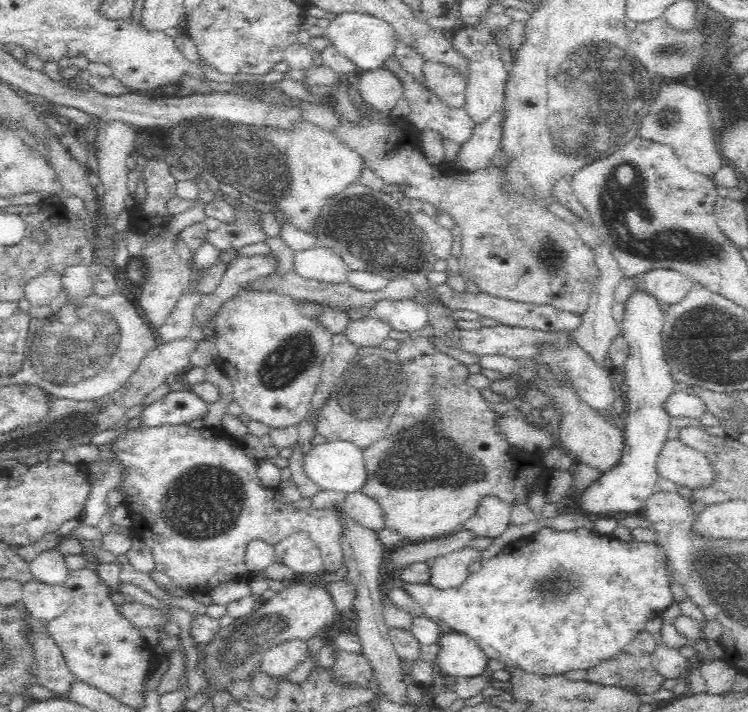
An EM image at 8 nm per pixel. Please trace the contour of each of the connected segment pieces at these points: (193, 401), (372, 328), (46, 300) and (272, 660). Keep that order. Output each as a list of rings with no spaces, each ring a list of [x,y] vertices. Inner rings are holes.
[[[172,390],[166,396],[145,406],[142,412],[142,424],[158,426],[163,424],[188,425],[192,420],[204,418],[210,410],[197,393],[190,390]]]
[[[364,320],[349,321],[348,327],[342,333],[357,350],[369,347],[379,347],[388,338],[390,328],[380,321]]]
[[[46,270],[25,284],[25,297],[33,306],[48,305],[63,290],[63,272]]]
[[[288,638],[288,640],[276,642],[260,650],[260,668],[275,679],[282,678],[304,658],[306,650],[306,640],[302,638]]]

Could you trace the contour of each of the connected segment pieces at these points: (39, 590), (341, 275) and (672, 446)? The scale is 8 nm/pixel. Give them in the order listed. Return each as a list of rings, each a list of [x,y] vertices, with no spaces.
[[[32,578],[22,585],[21,599],[34,617],[49,621],[70,607],[72,597],[63,584],[48,584]]]
[[[319,245],[307,250],[295,251],[293,269],[302,276],[317,278],[332,284],[348,283],[348,275],[352,272],[334,249]]]
[[[667,439],[657,459],[657,472],[659,477],[671,480],[678,487],[686,486],[693,491],[713,487],[720,480],[720,475],[714,465],[706,459],[703,453],[696,452],[677,439]]]

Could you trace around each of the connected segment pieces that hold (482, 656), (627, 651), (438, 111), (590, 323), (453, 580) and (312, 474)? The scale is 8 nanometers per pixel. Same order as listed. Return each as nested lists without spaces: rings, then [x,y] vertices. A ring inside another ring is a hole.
[[[449,632],[441,638],[439,642],[441,648],[437,654],[435,666],[437,671],[443,675],[456,677],[479,677],[489,674],[488,657],[486,653],[474,642],[474,640],[456,632]]]
[[[644,630],[631,640],[626,648],[623,648],[618,654],[610,657],[608,660],[604,660],[601,664],[590,667],[586,671],[586,680],[603,684],[609,687],[622,687],[628,691],[632,691],[639,694],[651,694],[660,690],[665,680],[660,676],[651,663],[652,653],[656,650],[658,642],[654,638],[654,635],[647,630]]]
[[[394,58],[388,61],[385,67],[399,74],[405,82],[404,96],[411,108],[407,118],[415,129],[422,130],[428,126],[460,146],[472,138],[476,122],[465,108],[450,109],[442,106],[442,102],[438,101],[434,93],[426,93],[416,83],[412,83],[412,79],[402,73]]]
[[[604,244],[595,252],[595,257],[598,266],[601,268],[601,277],[596,283],[595,293],[591,296],[588,310],[581,317],[580,325],[571,334],[578,341],[578,345],[584,348],[590,356],[594,357],[600,365],[607,365],[607,351],[612,345],[613,340],[621,335],[620,322],[615,320],[616,315],[612,310],[615,304],[613,301],[613,291],[620,280],[622,281],[624,278],[620,275],[618,263],[612,259],[610,249],[604,246]]]
[[[468,546],[436,557],[429,582],[438,588],[456,588],[464,584],[474,572],[474,569],[470,569],[471,564],[477,569],[484,560],[482,552]]]
[[[327,440],[325,443],[316,445],[310,452],[310,456],[306,458],[303,468],[306,477],[318,484],[321,490],[353,493],[362,490],[369,479],[363,448],[358,448],[358,445],[343,440]]]

